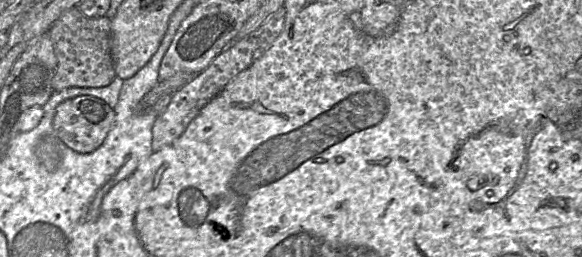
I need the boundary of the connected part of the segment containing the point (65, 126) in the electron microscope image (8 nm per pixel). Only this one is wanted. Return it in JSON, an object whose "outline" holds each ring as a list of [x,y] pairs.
{"outline":[[[81,95],[66,99],[56,107],[53,133],[70,149],[81,154],[91,153],[103,143],[114,119],[114,108],[104,100],[92,95]]]}

